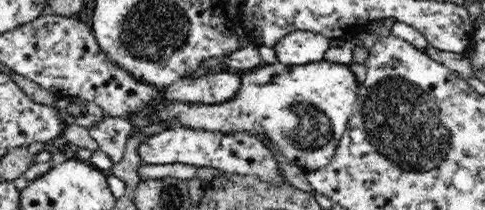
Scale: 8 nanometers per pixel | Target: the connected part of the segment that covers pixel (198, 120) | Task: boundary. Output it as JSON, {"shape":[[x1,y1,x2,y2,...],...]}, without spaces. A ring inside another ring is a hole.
{"shape":[[320,61,288,66,277,62,241,76,239,91,231,100,219,101,215,105,187,105,185,101,166,100,170,104,161,110,159,120,167,122,167,118,177,118,183,128,196,131,226,134,247,130,248,134,265,134,279,146,289,162,305,172,314,171,331,162,340,140,350,128,359,86,348,65]]}

